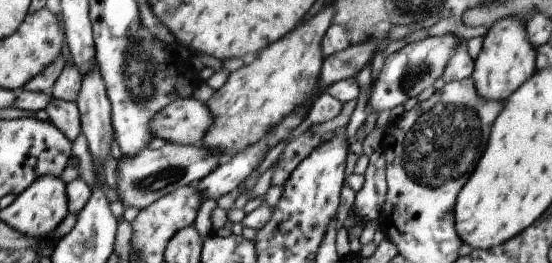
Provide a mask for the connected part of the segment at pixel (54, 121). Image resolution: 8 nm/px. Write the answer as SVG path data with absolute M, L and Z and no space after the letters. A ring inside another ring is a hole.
M51 96L44 111L47 114L48 122L55 129L59 129L70 142L75 141L75 137L80 133L80 118L74 103L61 101Z

